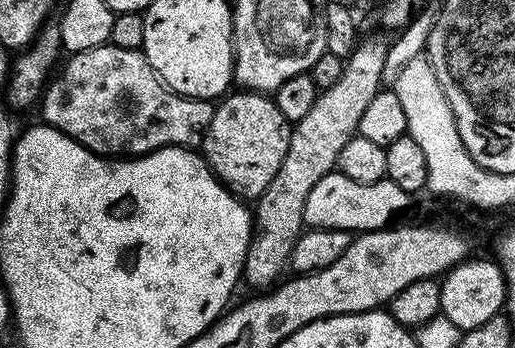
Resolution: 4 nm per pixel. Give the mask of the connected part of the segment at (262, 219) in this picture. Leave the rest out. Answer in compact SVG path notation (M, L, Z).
M368 37L365 41L363 38L344 61L344 70L342 75L338 75L338 83L334 83L334 87L329 89L321 89L314 99L314 107L310 107L309 113L292 125L290 147L286 147L286 159L282 159L282 167L278 167L278 175L270 179L270 187L266 187L266 191L262 191L262 195L254 201L252 242L248 244L242 274L243 284L245 286L248 284L254 289L252 291L271 290L285 276L284 268L286 270L289 268L296 241L305 228L303 211L310 191L317 186L318 179L322 179L328 172L337 168L342 147L346 147L346 143L350 143L350 139L357 136L366 107L370 107L374 95L378 95L381 91L383 64L386 62L388 46L389 42L383 41L380 37Z

